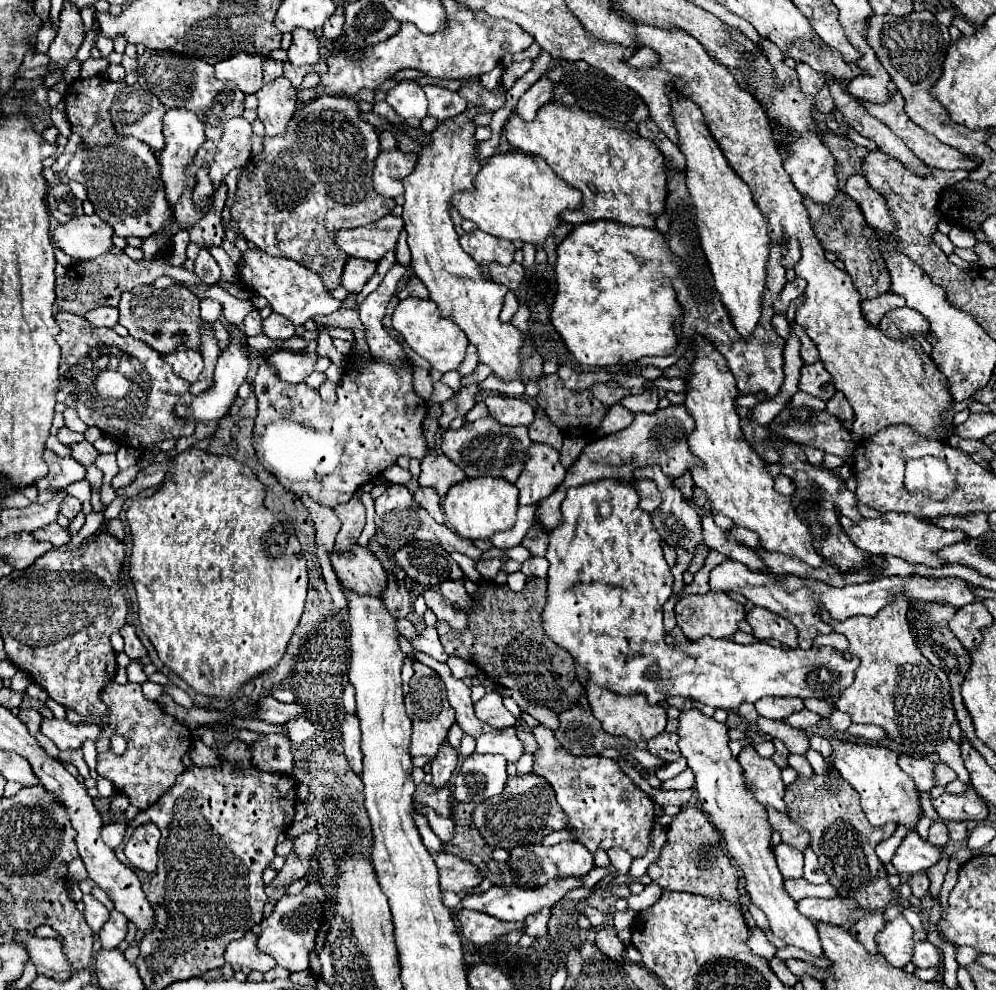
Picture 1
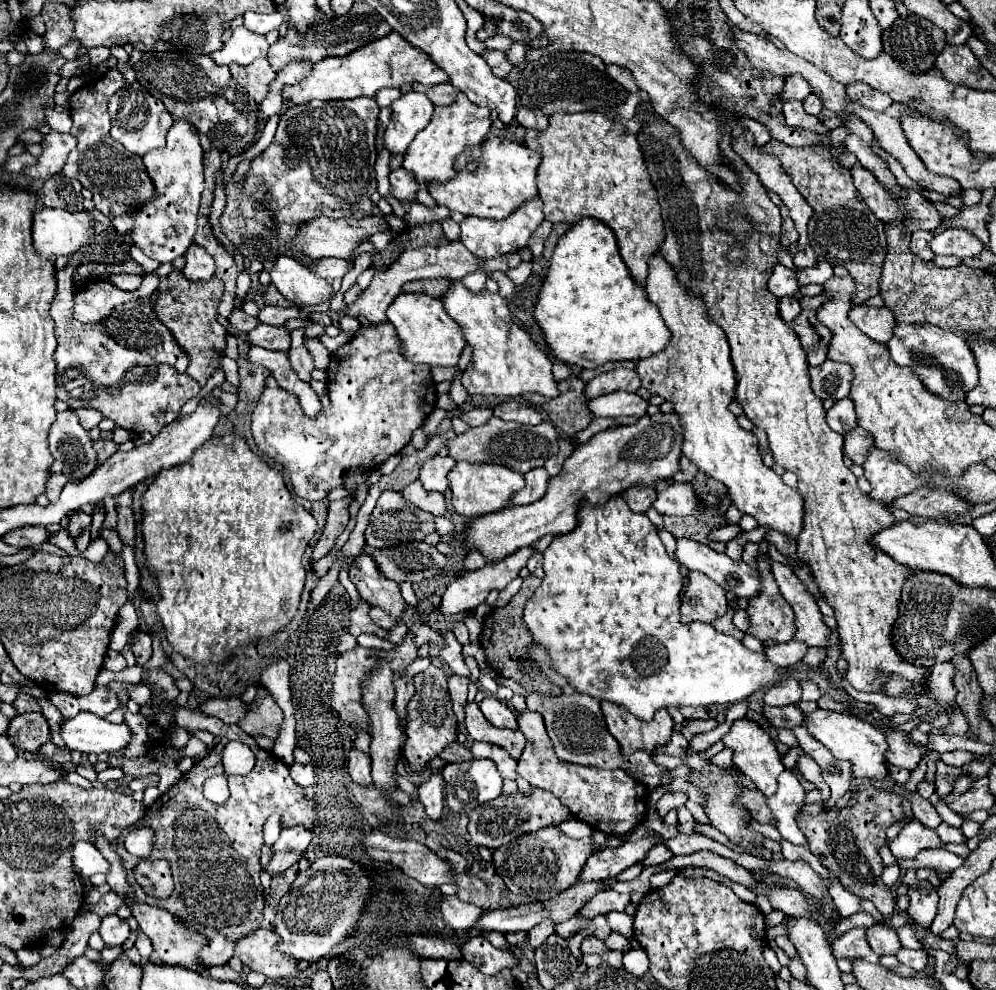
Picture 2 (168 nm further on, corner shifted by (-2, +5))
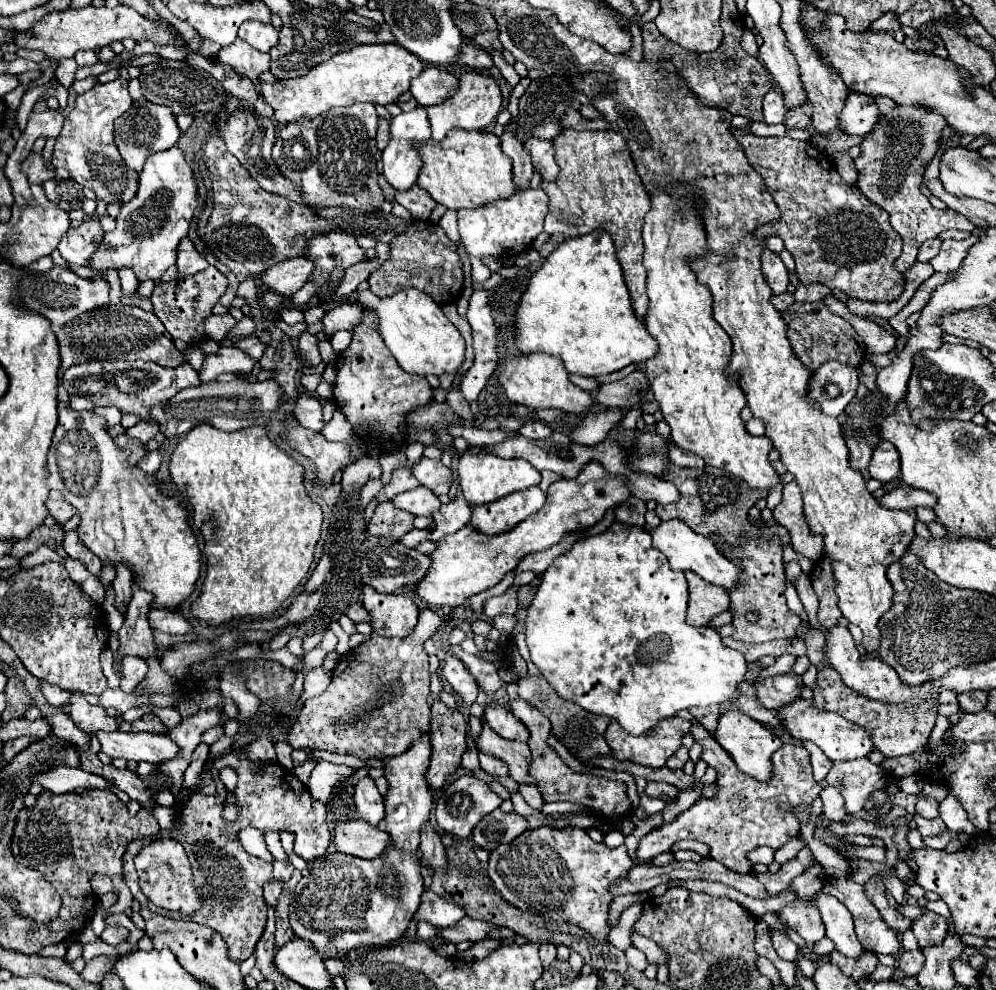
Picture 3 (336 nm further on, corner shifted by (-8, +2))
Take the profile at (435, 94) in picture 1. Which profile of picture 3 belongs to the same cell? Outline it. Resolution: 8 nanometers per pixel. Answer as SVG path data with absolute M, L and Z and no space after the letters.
M428 65L416 79L410 81L410 93L420 105L442 103L442 99L450 97L450 91L458 85L456 75L452 75L444 67Z

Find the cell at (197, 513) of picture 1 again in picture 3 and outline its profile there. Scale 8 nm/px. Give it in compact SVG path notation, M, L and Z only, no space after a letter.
M200 423L194 429L190 429L188 435L174 449L172 461L170 461L170 475L172 475L172 481L178 489L178 493L190 503L192 519L194 519L198 531L206 539L204 555L206 555L206 561L208 561L208 571L206 571L206 579L202 583L202 595L200 595L198 601L192 603L192 613L202 623L218 627L220 623L224 623L228 619L234 619L234 617L248 617L248 615L264 617L264 615L270 615L270 613L278 611L282 607L282 603L292 595L292 591L306 577L306 573L312 565L312 559L314 559L314 547L316 547L316 541L320 537L320 527L322 527L322 509L308 495L308 491L304 487L304 467L298 461L294 461L290 455L286 455L274 441L268 439L268 429L266 427L250 427L250 429L240 429L240 431L222 431L222 429L216 429L210 423Z

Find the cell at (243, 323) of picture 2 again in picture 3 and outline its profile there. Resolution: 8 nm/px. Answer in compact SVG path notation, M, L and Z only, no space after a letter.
M226 313L226 315L210 315L206 321L204 321L204 331L208 333L210 339L214 341L222 341L226 337L226 333L236 325L236 319Z

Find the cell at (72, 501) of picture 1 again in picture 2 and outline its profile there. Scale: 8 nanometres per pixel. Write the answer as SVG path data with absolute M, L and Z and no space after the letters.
M74 512L74 514L70 516L68 530L70 530L70 534L76 538L84 528L90 526L90 522L92 522L92 518L90 518L88 514L84 514L84 512Z

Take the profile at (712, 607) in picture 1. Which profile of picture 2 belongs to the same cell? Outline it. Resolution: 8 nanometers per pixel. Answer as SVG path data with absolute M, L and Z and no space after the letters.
M690 572L690 586L682 598L680 608L680 622L714 622L716 618L724 616L728 610L728 602L724 596L724 588L714 584L708 576L700 572Z

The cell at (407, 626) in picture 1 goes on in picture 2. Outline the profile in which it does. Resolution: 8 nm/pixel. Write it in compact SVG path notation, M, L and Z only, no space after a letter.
M372 608L372 610L370 610L370 618L372 618L378 626L382 626L382 628L386 628L386 630L392 630L392 628L398 624L398 620L392 618L388 612L384 612L382 608Z

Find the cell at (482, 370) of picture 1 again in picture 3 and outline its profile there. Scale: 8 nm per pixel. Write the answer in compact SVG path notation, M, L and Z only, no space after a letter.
M338 303L334 305L326 317L322 319L324 323L324 335L330 339L336 331L350 331L358 325L358 319L362 319L362 311L364 307L360 307L358 303Z

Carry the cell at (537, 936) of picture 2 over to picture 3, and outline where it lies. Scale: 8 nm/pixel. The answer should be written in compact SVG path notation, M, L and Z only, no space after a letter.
M542 943L540 945L540 961L542 961L542 967L548 969L556 959L556 947L552 943Z

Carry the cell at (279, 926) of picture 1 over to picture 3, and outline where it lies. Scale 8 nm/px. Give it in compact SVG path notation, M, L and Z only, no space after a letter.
M422 735L400 755L384 761L388 781L386 825L392 845L380 857L362 859L346 853L326 853L308 863L306 873L294 889L290 903L290 925L296 937L310 939L322 957L344 959L350 951L362 947L380 947L394 943L408 929L408 923L422 895L422 875L418 863L420 829L430 819L432 791L426 781L430 763L430 735Z

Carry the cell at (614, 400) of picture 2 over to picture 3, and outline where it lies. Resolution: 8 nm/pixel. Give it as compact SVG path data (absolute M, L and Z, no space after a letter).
M606 409L606 411L598 411L598 413L588 413L582 423L570 431L570 441L578 443L578 445L588 445L594 447L598 443L602 443L608 437L608 431L622 419L622 411L614 411L614 409Z

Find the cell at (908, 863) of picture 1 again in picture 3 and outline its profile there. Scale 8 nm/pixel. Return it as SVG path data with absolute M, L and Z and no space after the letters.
M914 813L914 821L916 821L918 831L920 831L922 837L940 835L940 833L946 831L946 825L944 825L944 821L942 821L940 817L936 817L936 819L924 819L924 817L920 817L918 813Z

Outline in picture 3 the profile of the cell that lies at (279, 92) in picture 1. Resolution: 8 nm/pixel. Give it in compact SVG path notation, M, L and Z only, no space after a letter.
M236 37L236 41L232 45L222 47L218 51L218 61L228 63L234 71L246 75L254 85L258 85L260 83L258 75L268 69L270 55L262 53L262 51L256 51L246 41L242 41L242 39Z

